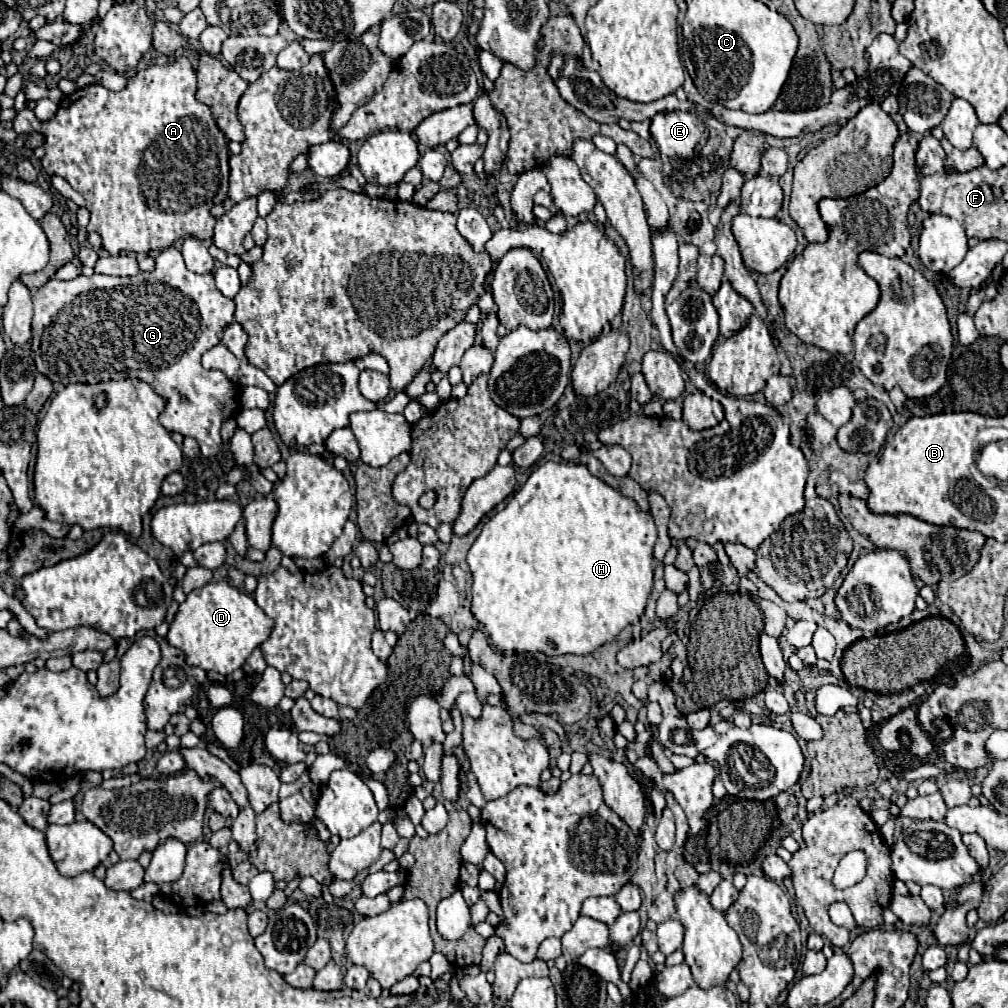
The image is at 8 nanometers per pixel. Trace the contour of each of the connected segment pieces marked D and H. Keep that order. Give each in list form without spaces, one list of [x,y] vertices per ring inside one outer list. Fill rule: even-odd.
[[[211,581],[187,595],[187,601],[179,605],[175,621],[167,633],[169,645],[181,649],[187,655],[187,663],[205,671],[217,671],[227,675],[247,661],[273,631],[273,619],[261,611],[255,599],[227,581]]]
[[[547,461],[545,465],[537,467],[529,475],[527,483],[517,493],[513,493],[509,497],[503,511],[495,511],[483,523],[483,529],[481,529],[479,537],[471,545],[469,555],[467,555],[467,563],[469,563],[469,569],[473,573],[471,611],[473,611],[475,619],[479,623],[483,623],[483,629],[491,637],[493,645],[501,651],[529,651],[529,653],[541,651],[545,655],[565,655],[565,653],[587,655],[591,651],[595,651],[597,647],[607,645],[609,641],[620,638],[623,629],[632,630],[632,625],[635,622],[640,623],[641,615],[645,611],[647,597],[649,597],[651,587],[653,587],[655,568],[653,547],[655,541],[657,541],[657,525],[653,521],[653,515],[647,513],[647,511],[641,511],[639,505],[633,499],[621,495],[617,489],[609,487],[607,483],[603,483],[601,479],[591,475],[585,465]]]

